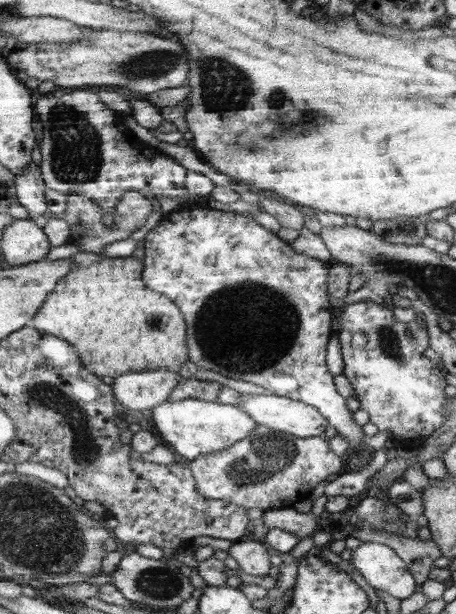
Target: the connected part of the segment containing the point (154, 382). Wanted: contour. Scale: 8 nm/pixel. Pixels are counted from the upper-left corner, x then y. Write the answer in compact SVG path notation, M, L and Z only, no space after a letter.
M158 369L118 376L113 379L112 388L117 403L131 411L141 412L167 402L181 381L180 372Z

